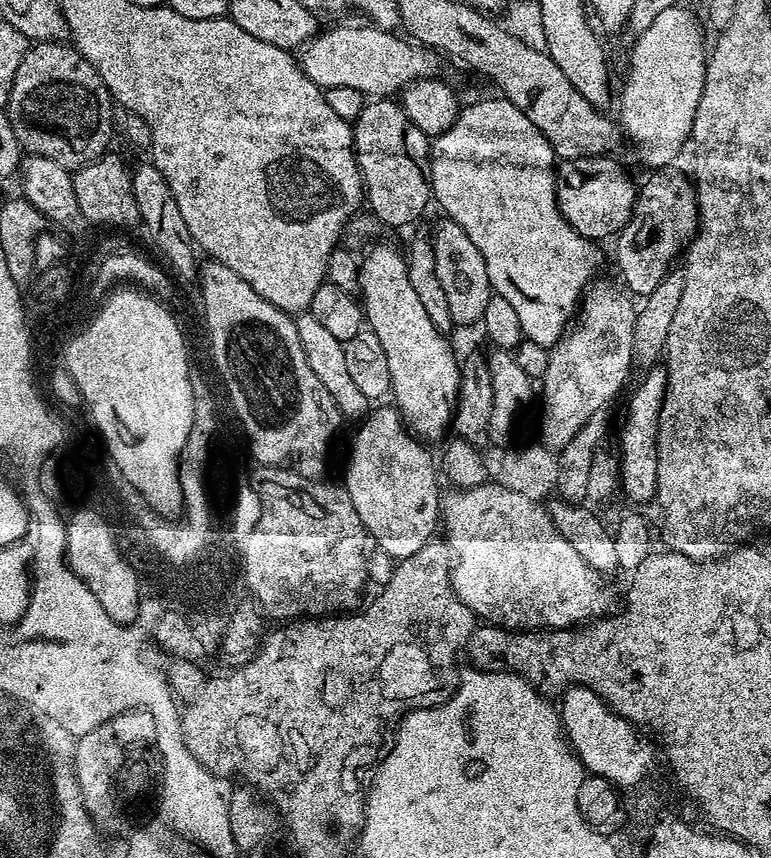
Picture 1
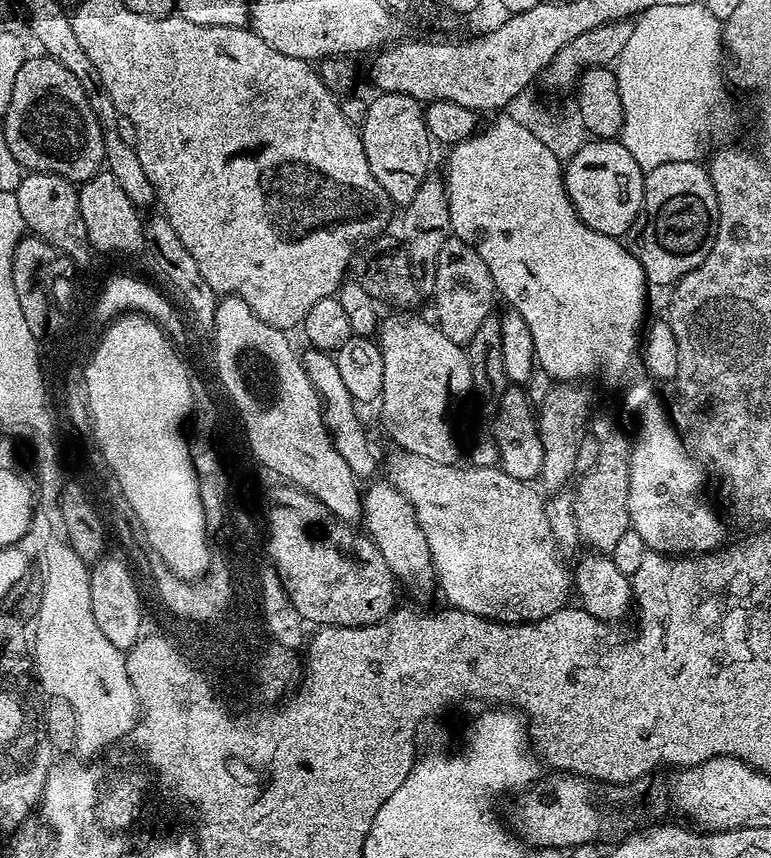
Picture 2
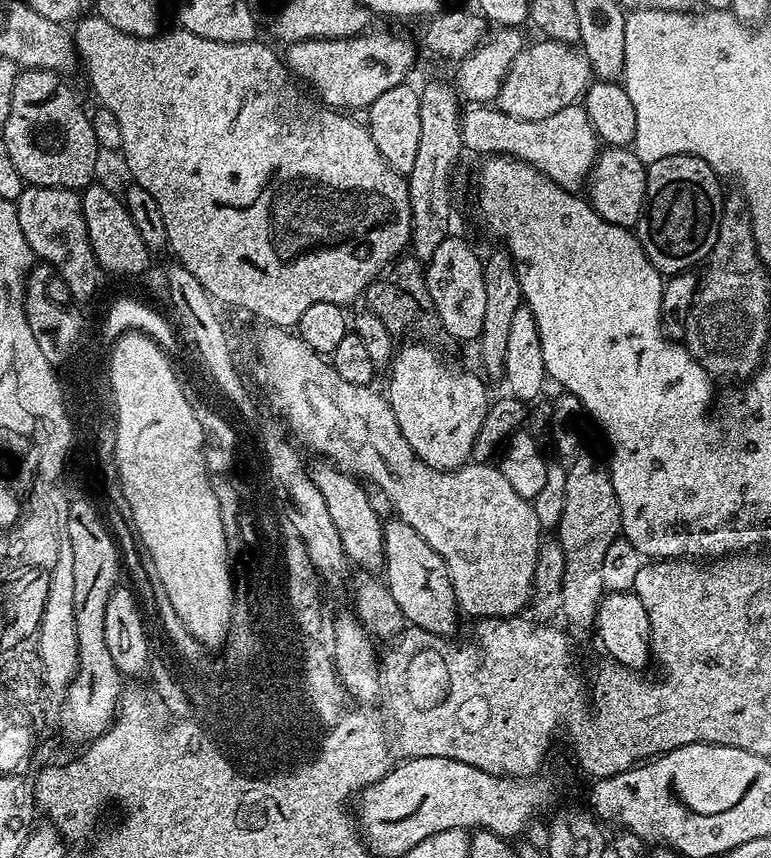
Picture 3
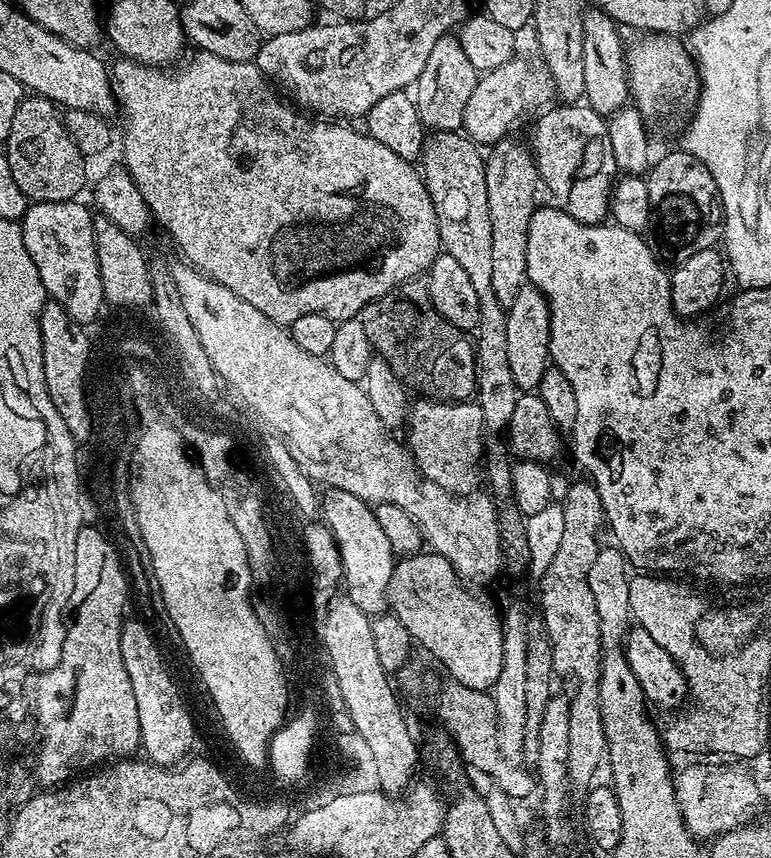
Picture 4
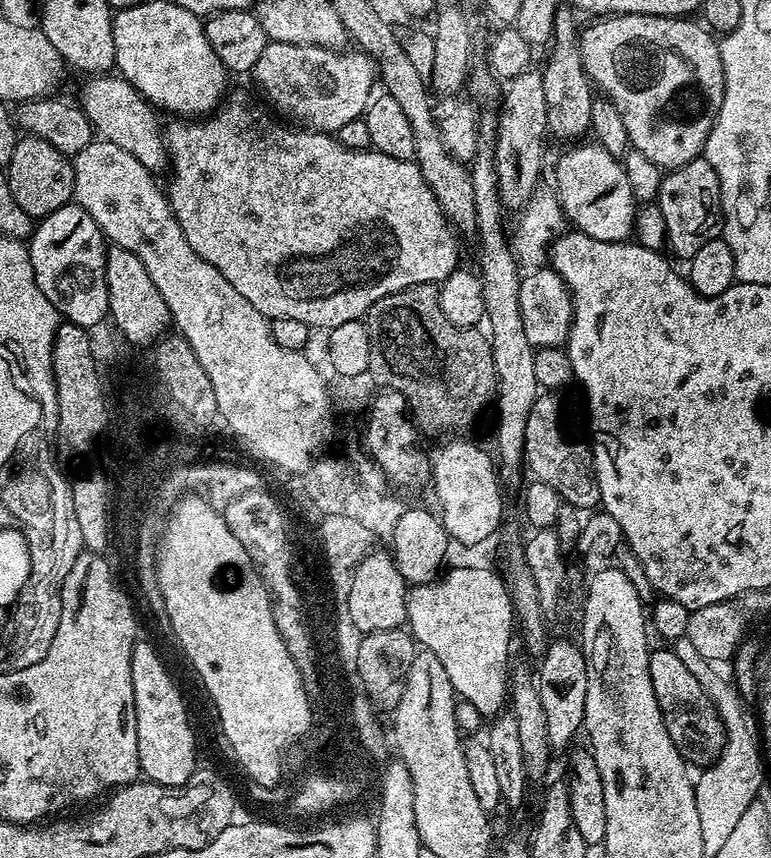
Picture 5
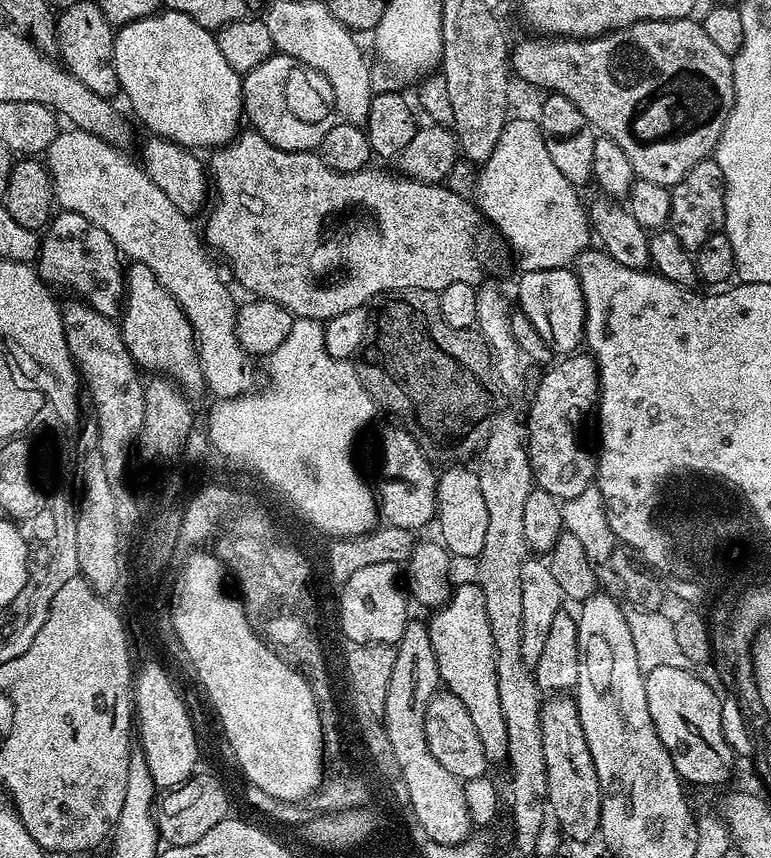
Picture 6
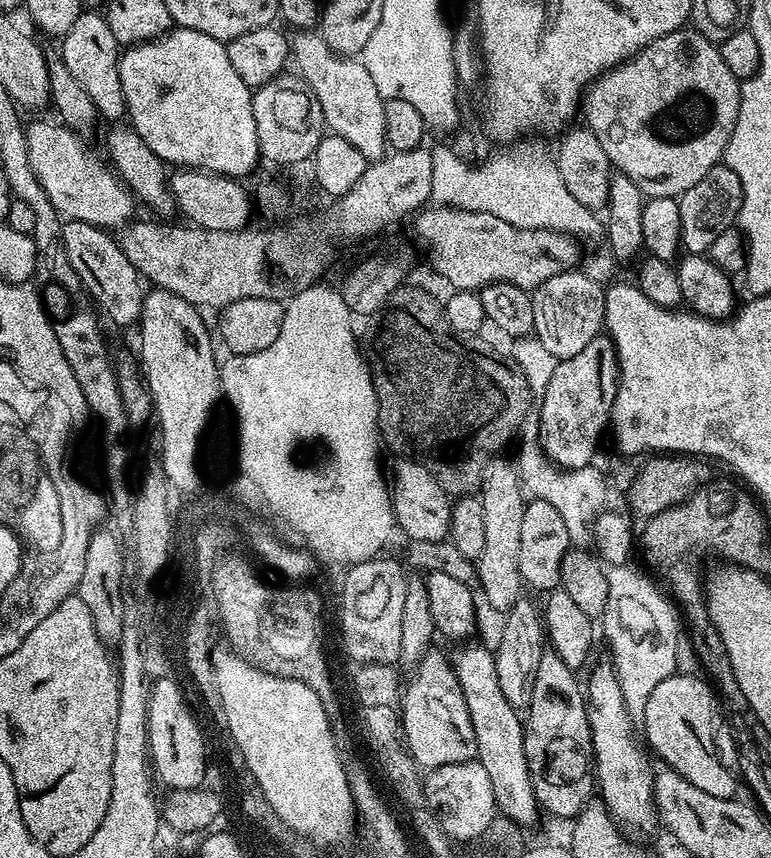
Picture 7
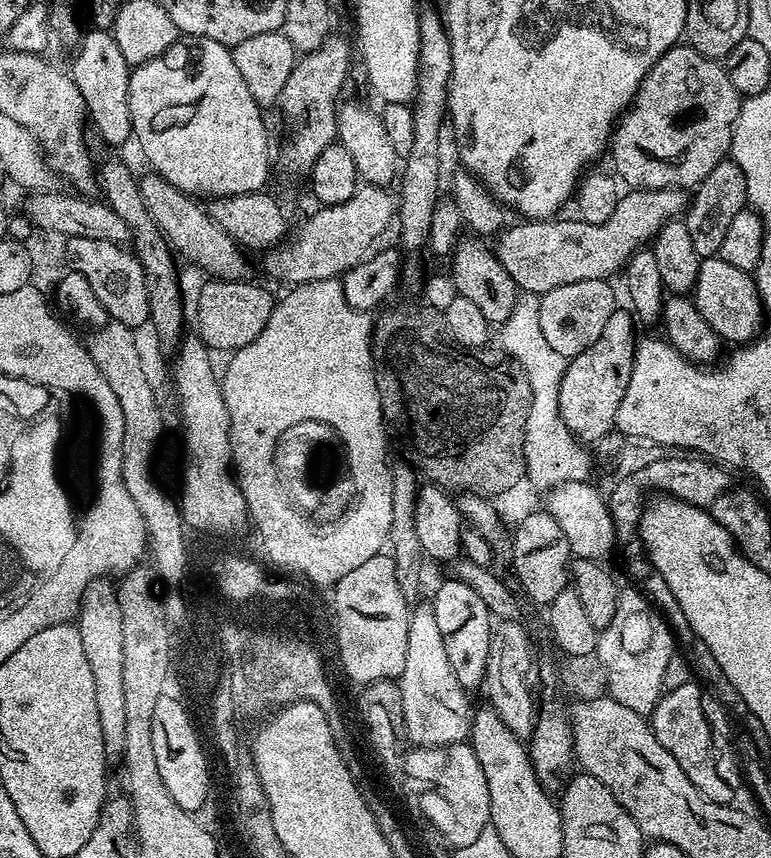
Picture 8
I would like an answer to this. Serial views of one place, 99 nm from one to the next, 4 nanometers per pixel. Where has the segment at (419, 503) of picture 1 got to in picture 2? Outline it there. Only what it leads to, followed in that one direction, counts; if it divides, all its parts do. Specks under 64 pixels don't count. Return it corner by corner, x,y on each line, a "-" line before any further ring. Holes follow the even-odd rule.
387,479
378,480
363,489
362,524
368,527
367,535
378,546
382,558
386,558
386,566
390,566
397,581
401,585
409,584
420,592
428,592
434,588
432,555
430,546
426,546
426,534
422,534
422,526
418,526
414,506
410,506
410,502

